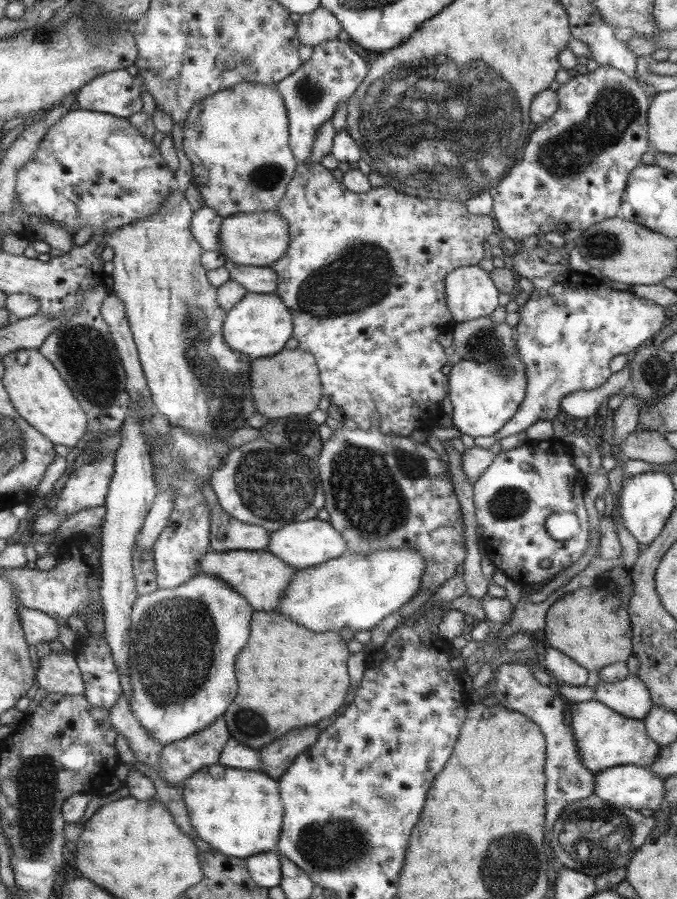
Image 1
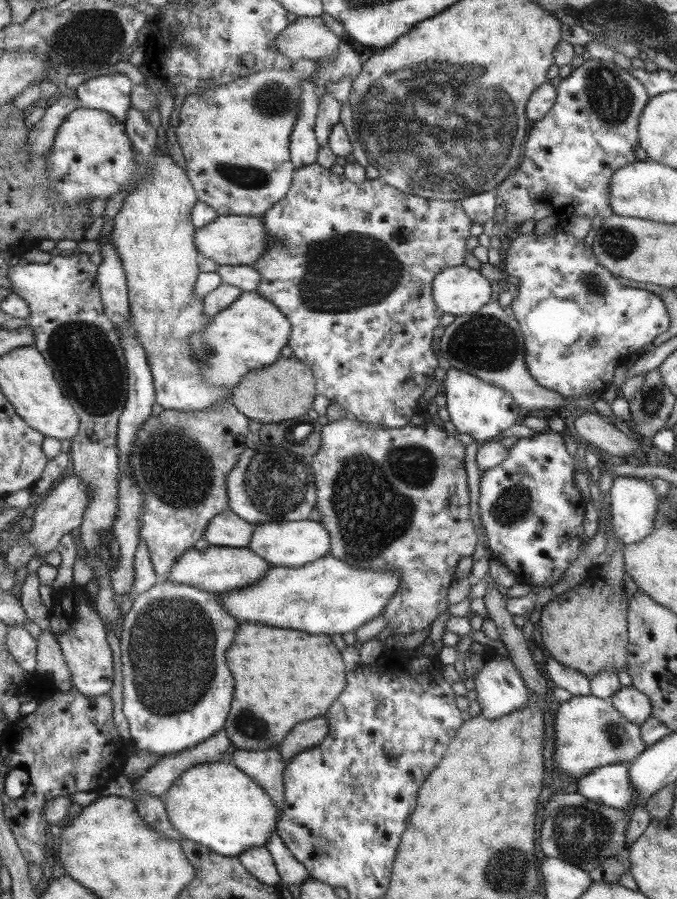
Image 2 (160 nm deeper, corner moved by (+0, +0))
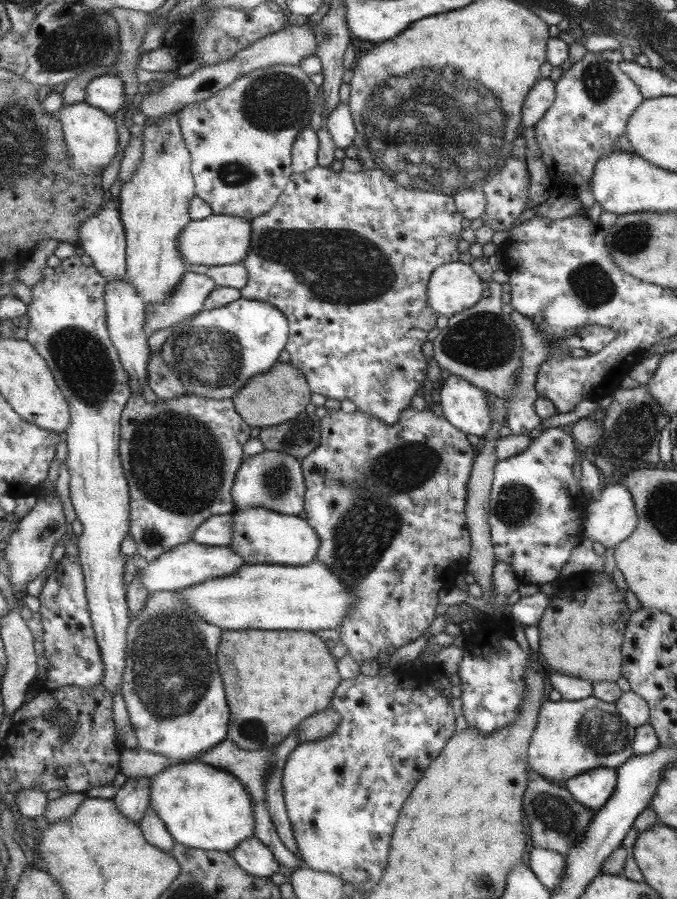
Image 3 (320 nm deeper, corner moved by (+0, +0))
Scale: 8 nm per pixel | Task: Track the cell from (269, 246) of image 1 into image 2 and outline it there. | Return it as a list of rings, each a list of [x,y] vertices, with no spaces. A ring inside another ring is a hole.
[[[218,216],[211,224],[196,229],[197,250],[217,265],[254,265],[268,249],[267,239],[264,217],[259,216]]]

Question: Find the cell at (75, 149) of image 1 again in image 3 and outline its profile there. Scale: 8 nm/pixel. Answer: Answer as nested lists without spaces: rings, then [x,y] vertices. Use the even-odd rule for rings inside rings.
[[[85,100],[65,105],[59,110],[58,117],[64,124],[66,141],[69,145],[69,152],[73,156],[72,161],[76,171],[84,175],[102,173],[107,164],[115,158],[117,144],[119,144],[119,132],[117,132],[117,124],[113,116]]]

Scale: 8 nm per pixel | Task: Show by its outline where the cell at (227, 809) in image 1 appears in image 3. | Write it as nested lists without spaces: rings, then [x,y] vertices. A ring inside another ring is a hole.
[[[203,761],[172,764],[151,777],[150,808],[165,822],[169,833],[178,844],[201,851],[227,852],[237,849],[245,840],[256,836],[256,816],[252,796],[245,785],[231,772],[221,770]]]

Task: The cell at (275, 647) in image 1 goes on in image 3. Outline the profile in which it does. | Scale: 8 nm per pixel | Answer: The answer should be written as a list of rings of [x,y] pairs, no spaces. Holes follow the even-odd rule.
[[[223,630],[217,656],[233,712],[228,738],[244,749],[281,744],[307,716],[329,708],[329,698],[339,686],[335,659],[311,631]]]

